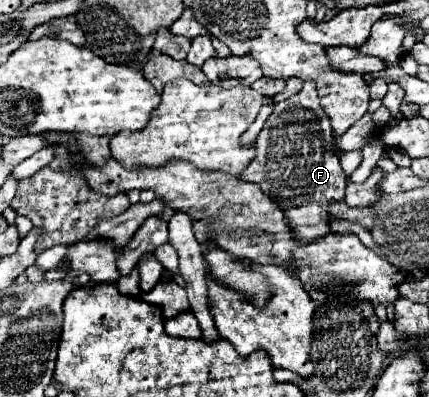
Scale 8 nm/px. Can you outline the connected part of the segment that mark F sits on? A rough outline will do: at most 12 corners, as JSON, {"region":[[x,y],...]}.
{"region":[[317,88],[273,104],[239,178],[285,210],[301,242],[345,198]]}

